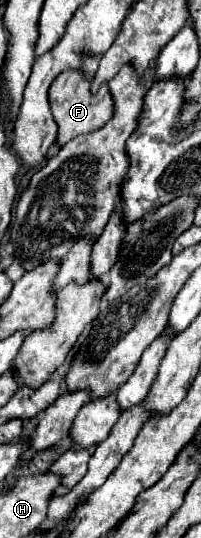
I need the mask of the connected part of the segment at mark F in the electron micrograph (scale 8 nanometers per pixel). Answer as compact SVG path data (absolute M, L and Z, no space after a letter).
M66 70L62 72L54 84L50 86L48 92L48 100L50 100L50 112L58 124L58 136L56 136L56 144L66 144L76 136L82 134L90 134L98 128L102 128L110 116L112 116L112 100L110 100L110 92L108 92L108 84L102 84L102 88L92 94L90 92L90 82L84 80L80 76L78 70Z

